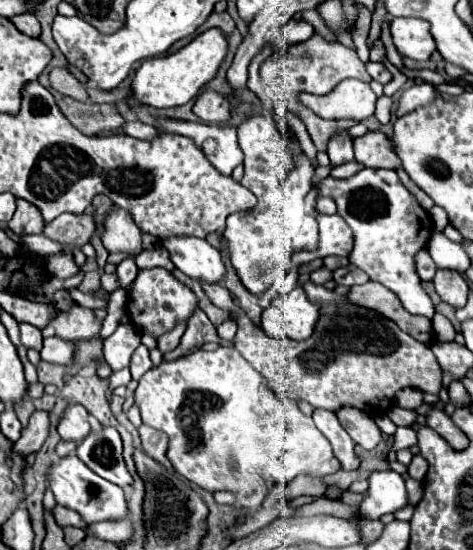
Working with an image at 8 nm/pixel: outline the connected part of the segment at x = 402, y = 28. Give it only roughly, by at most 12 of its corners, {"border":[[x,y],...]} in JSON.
{"border":[[392,19],[398,53],[428,61],[436,51],[422,19]]}

